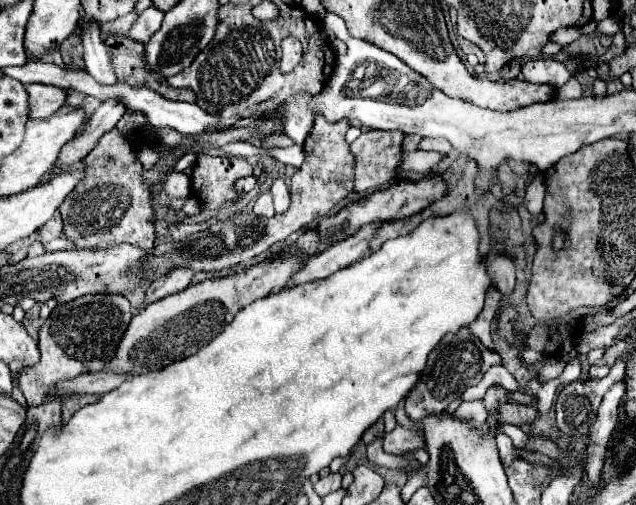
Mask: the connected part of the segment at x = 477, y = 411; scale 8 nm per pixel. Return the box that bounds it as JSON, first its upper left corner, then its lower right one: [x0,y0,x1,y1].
[456,399,488,425]

